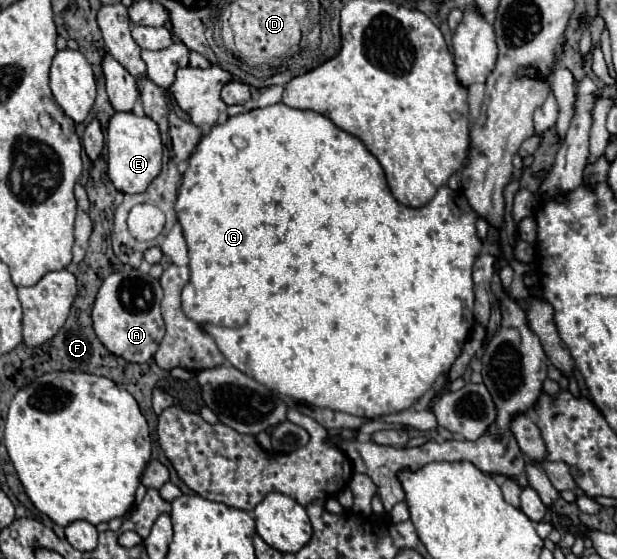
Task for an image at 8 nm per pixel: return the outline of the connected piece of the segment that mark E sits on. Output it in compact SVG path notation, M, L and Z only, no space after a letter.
M115 112L113 118L109 120L109 128L107 128L107 176L111 178L113 186L119 192L125 194L141 194L147 190L147 186L159 176L161 170L161 136L159 136L159 128L157 124L147 118L147 116L135 116L133 112Z

